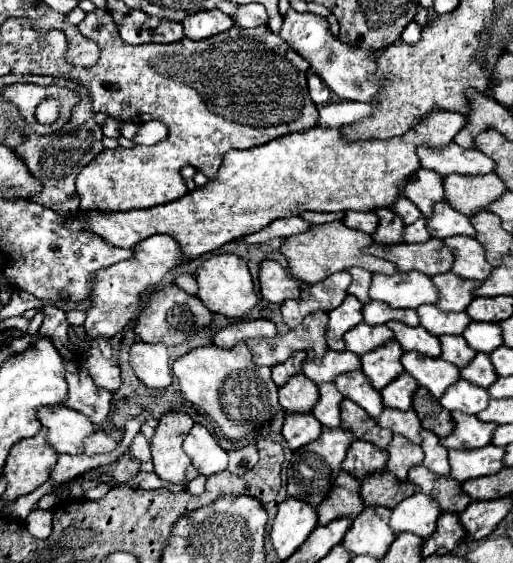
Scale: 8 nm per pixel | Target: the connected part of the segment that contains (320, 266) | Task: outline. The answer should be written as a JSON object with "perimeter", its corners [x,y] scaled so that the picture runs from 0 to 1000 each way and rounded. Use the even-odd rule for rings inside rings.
{"perimeter":[[[643,394],[643,398],[624,398],[624,401],[608,401],[604,409],[565,419],[558,423],[558,430],[550,433],[550,451],[561,458],[561,472],[565,472],[565,487],[596,504],[616,504],[624,497],[632,497],[635,490],[663,483],[663,480],[678,480],[690,472],[713,476],[725,487],[768,487],[772,472],[764,472],[764,465],[721,455],[717,448],[710,448],[713,437],[725,433],[725,423],[710,412],[694,412],[674,405],[667,394]]]}

